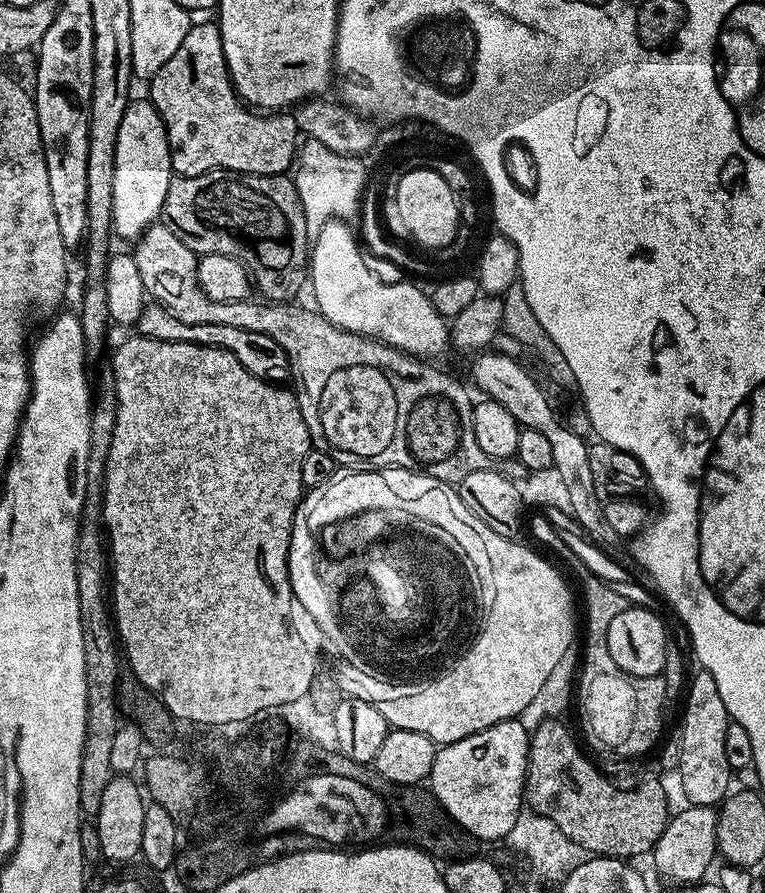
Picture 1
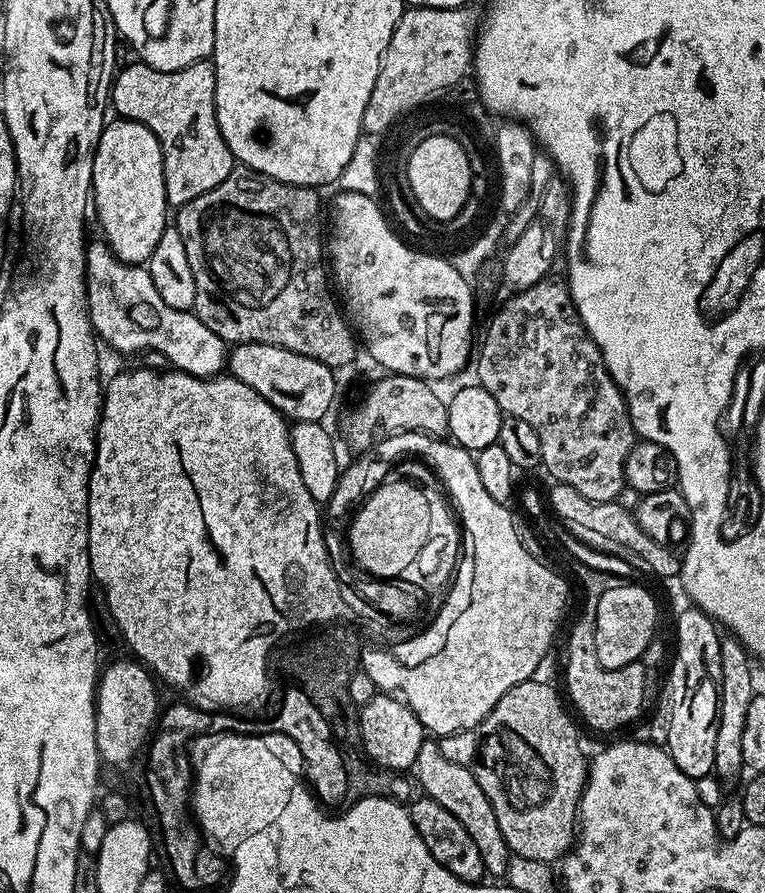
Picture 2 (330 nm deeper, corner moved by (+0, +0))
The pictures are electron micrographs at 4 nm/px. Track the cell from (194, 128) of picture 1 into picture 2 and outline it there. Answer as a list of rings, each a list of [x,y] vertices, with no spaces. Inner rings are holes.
[[[199,60],[197,64],[173,72],[163,72],[143,62],[135,63],[126,65],[117,76],[115,73],[110,84],[110,104],[114,112],[116,108],[117,117],[145,124],[154,138],[158,138],[164,159],[168,203],[179,206],[198,198],[198,194],[206,194],[206,190],[214,190],[214,186],[225,180],[234,167],[234,157],[222,138],[216,117],[216,69],[208,60]]]

